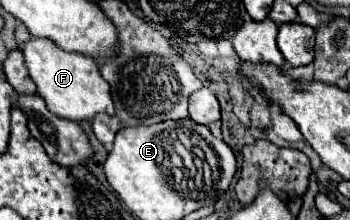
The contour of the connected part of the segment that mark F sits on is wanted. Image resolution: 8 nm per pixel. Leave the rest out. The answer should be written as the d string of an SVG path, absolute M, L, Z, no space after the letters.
M30 39L22 51L26 57L26 69L38 87L38 95L46 101L46 107L56 117L68 121L92 121L96 113L114 115L110 85L100 75L98 63L94 59L68 53L48 39Z

